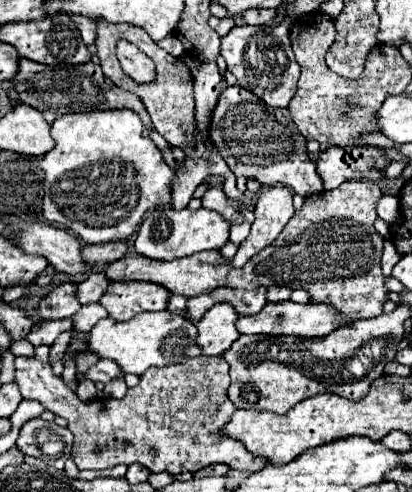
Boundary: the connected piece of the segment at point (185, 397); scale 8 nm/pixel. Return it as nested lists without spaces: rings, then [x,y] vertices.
[[[16,357],[16,383],[20,387],[22,397],[34,399],[44,405],[46,411],[64,417],[68,421],[68,429],[74,435],[74,445],[72,445],[72,457],[78,469],[108,469],[114,465],[130,465],[130,463],[140,463],[144,465],[150,473],[158,471],[168,471],[170,475],[178,475],[184,471],[198,471],[206,465],[228,465],[230,469],[238,471],[248,471],[256,473],[262,467],[266,467],[266,459],[258,455],[250,455],[238,439],[230,439],[228,435],[222,435],[222,425],[230,421],[230,415],[238,409],[230,403],[226,389],[230,385],[230,375],[228,375],[228,363],[224,357],[190,357],[184,359],[182,363],[176,365],[166,365],[166,367],[150,367],[140,383],[132,389],[122,399],[94,399],[90,403],[80,401],[78,395],[62,381],[62,377],[56,377],[50,363],[42,363],[38,359],[28,359],[28,357]]]

